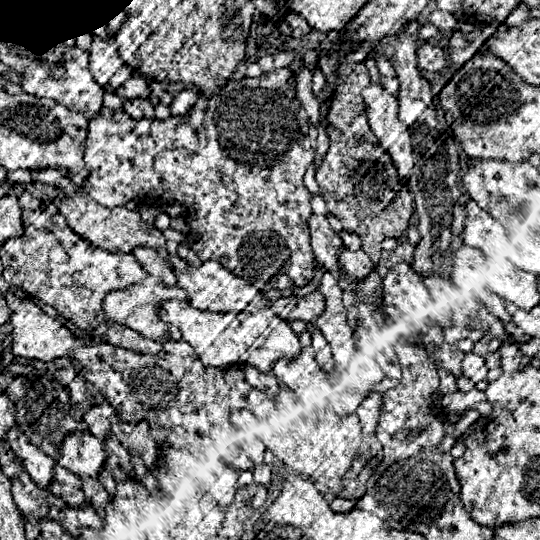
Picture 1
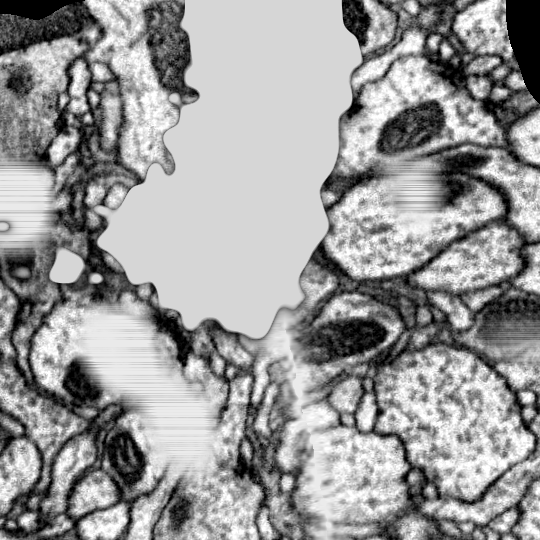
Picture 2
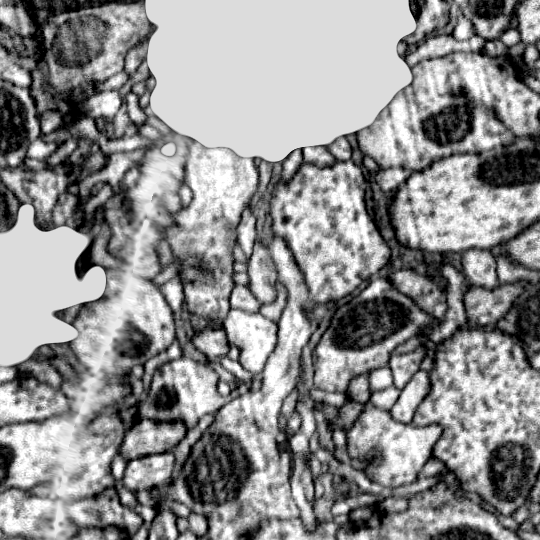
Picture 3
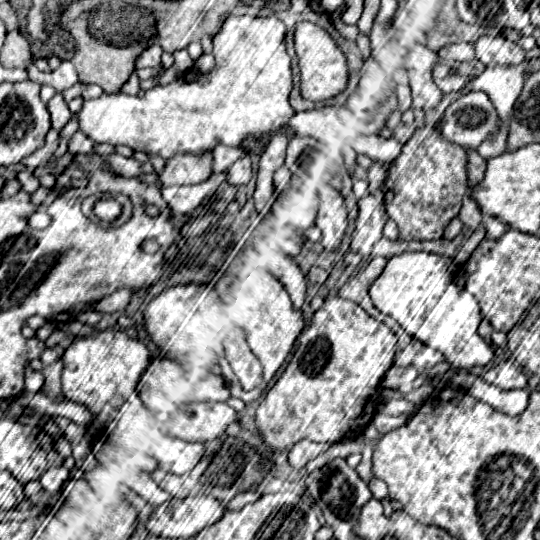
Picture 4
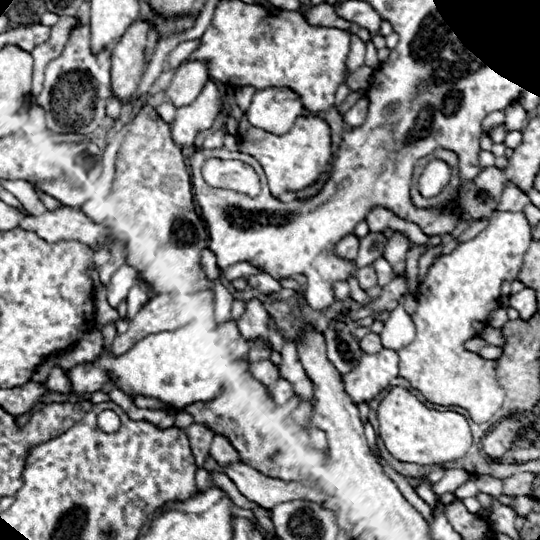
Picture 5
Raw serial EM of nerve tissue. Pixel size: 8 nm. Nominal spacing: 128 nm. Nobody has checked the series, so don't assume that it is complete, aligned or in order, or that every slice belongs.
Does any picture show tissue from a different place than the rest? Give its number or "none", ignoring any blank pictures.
1

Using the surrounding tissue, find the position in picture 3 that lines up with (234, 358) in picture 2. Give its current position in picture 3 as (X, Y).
(278, 317)

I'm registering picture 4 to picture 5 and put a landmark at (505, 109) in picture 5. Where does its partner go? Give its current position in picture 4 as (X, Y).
(12, 195)

